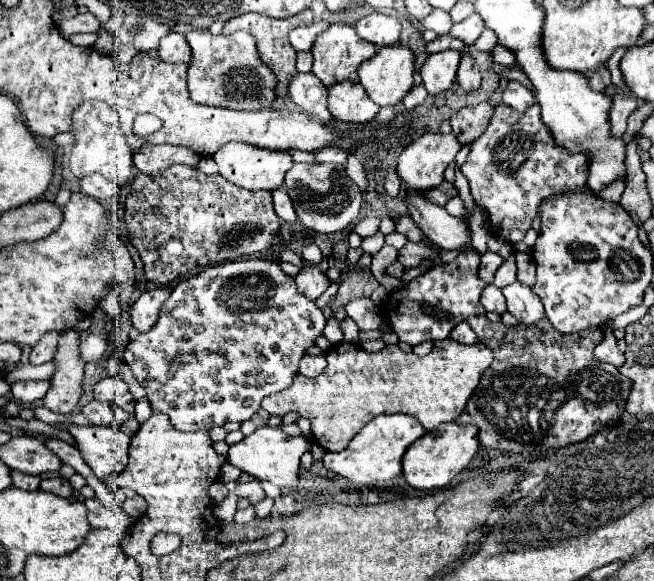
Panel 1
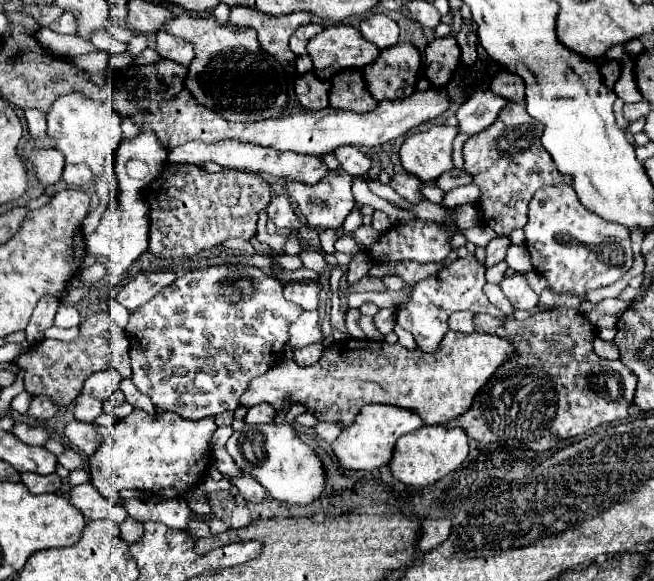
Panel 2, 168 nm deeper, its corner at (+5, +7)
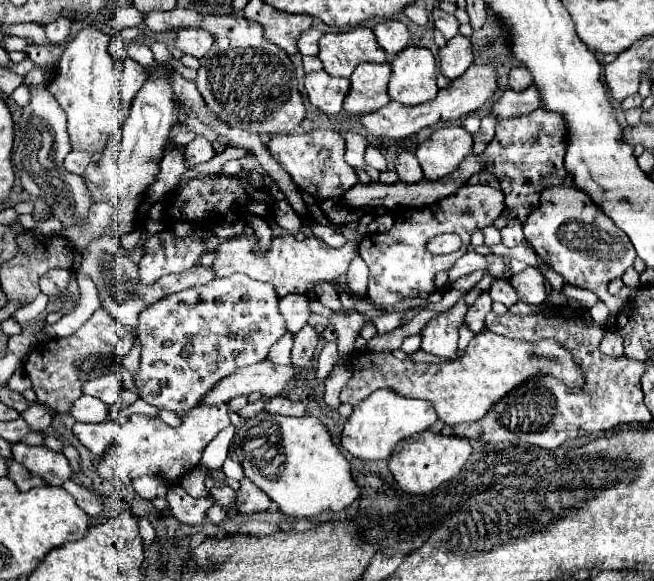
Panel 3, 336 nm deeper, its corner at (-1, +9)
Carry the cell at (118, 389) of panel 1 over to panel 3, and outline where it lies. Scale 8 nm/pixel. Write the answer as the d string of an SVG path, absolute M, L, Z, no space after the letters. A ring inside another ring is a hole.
M110 372L110 374L104 374L96 380L88 380L84 382L84 394L88 396L96 396L100 398L102 402L106 402L106 406L110 408L112 404L118 402L120 398L120 390L122 390L122 380L116 372Z

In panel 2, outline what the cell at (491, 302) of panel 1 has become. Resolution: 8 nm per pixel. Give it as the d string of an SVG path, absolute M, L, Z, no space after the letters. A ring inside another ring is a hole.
M486 284L486 286L484 286L484 294L486 294L488 300L490 300L496 308L500 308L504 314L512 314L512 312L514 312L514 306L506 300L506 296L502 294L502 290L500 290L498 284Z

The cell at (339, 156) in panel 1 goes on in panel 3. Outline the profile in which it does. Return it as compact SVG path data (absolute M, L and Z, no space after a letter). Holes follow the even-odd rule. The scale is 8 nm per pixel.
M368 146L364 158L366 158L366 164L370 164L372 168L376 168L376 170L380 170L380 172L388 170L386 158L384 158L384 154L380 152L380 148L376 148L376 146Z

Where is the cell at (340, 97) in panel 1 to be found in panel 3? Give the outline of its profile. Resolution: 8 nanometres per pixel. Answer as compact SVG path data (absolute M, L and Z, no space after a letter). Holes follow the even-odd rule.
M360 64L352 74L352 88L344 100L348 114L370 114L384 108L388 98L390 64Z

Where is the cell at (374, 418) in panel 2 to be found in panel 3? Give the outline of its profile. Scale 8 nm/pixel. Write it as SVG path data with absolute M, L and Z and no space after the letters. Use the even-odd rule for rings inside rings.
M380 388L354 406L354 412L342 430L342 446L362 460L386 460L400 440L428 430L436 420L438 414L428 400L414 400L394 390Z

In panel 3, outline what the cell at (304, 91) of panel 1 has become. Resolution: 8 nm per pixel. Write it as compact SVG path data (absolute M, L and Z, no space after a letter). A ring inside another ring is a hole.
M320 70L306 75L304 87L312 106L320 108L324 114L338 114L348 94L350 80L328 76Z

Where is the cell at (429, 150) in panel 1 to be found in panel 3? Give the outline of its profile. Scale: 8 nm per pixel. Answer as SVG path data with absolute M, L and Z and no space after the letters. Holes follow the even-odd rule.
M462 126L436 130L430 140L418 146L424 178L438 180L456 170L456 166L472 152L472 144L472 134Z

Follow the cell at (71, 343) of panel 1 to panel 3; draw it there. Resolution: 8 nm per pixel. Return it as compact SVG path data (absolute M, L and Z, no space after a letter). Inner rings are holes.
M38 404L30 406L22 414L22 418L28 422L28 426L30 426L32 432L44 432L50 426L50 422L52 422L52 414L48 410L44 410L42 406L38 406Z

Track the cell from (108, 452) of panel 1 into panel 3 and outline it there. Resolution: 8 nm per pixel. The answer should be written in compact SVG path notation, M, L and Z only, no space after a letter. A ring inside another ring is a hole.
M106 420L102 424L74 424L74 436L92 452L92 454L104 454L108 446L116 440L116 430L120 426L112 420Z

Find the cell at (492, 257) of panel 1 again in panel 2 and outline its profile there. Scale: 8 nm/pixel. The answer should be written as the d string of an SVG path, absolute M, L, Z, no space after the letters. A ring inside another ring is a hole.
M500 236L500 238L494 238L488 246L486 246L486 266L494 266L494 264L498 264L498 262L502 262L504 260L504 256L506 256L506 248L510 246L510 240L508 238L504 238L504 236Z

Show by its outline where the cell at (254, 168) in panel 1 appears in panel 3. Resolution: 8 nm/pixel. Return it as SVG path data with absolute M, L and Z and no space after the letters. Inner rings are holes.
M312 130L308 134L278 134L266 144L270 156L294 178L294 182L318 200L338 198L354 184L358 184L358 174L344 160L346 140L342 132L334 130Z

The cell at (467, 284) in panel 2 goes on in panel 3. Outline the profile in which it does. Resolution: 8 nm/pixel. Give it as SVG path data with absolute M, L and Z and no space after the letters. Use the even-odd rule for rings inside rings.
M462 298L450 310L446 310L438 318L430 320L422 328L420 350L426 354L434 354L438 358L456 360L458 358L458 328L464 320L466 310L468 308Z

